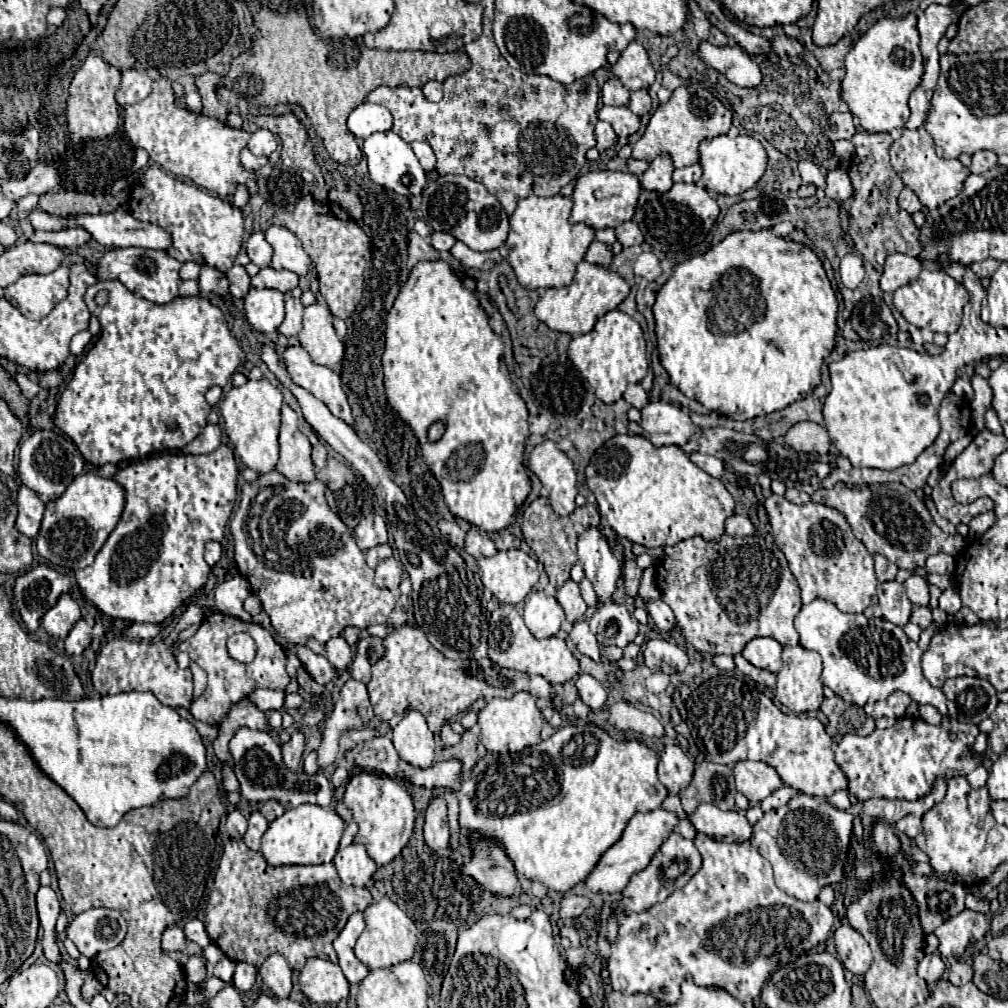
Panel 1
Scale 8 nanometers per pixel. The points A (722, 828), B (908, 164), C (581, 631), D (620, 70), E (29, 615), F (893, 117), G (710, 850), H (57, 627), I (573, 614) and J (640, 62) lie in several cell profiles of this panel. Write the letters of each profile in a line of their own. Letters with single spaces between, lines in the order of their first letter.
A
B
C
D J
E
F
G
H
I

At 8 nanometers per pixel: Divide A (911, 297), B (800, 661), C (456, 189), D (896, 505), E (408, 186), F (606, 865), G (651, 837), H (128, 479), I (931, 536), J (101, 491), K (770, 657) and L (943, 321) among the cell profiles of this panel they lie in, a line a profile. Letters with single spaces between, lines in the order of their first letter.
A L
B
C
D I
E
F G
H
J
K

